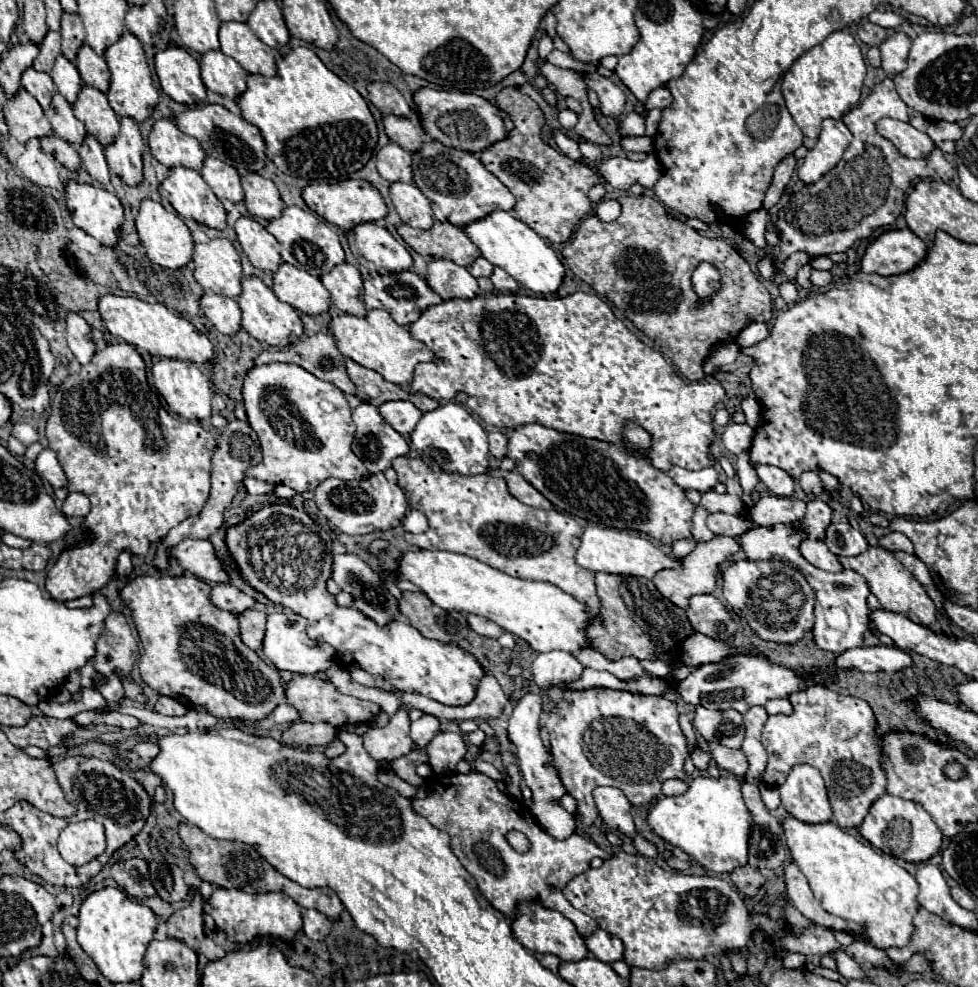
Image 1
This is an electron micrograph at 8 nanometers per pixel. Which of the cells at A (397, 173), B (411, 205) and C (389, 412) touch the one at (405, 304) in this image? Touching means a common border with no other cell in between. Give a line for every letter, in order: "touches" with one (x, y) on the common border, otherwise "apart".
A: apart
B: apart
C: apart

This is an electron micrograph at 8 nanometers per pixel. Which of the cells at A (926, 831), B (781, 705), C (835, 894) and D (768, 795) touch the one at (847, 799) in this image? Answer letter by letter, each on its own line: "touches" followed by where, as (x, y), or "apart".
A: touches (869, 808)
B: touches (785, 714)
C: touches (839, 826)
D: touches (770, 784)

